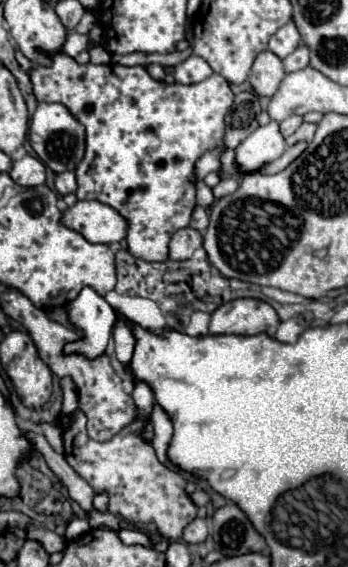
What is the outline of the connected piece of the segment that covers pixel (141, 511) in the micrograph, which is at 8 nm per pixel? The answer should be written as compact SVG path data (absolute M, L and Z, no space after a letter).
M76 410L62 432L64 454L68 464L94 488L96 494L108 494L108 512L120 514L132 524L154 522L162 538L180 540L184 528L196 518L196 506L184 490L186 480L178 472L162 466L154 448L142 440L142 426L144 422L136 418L112 440L96 442L86 432L86 416L82 410Z

